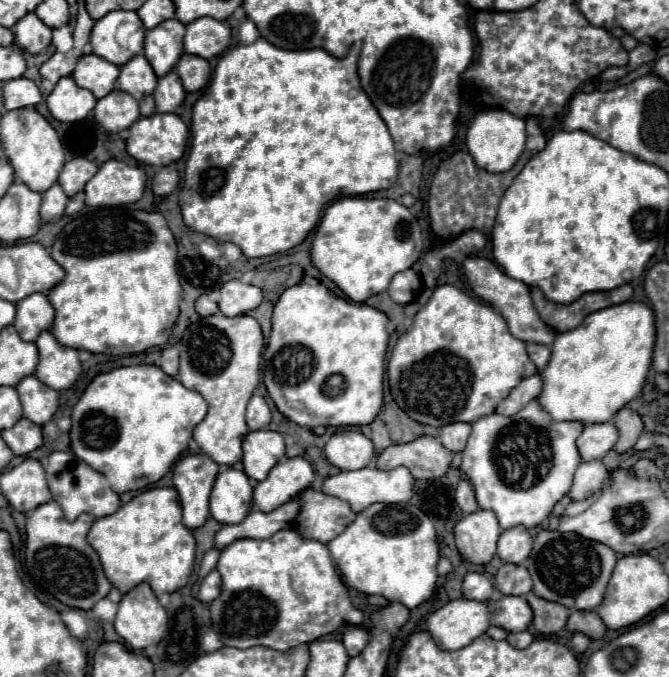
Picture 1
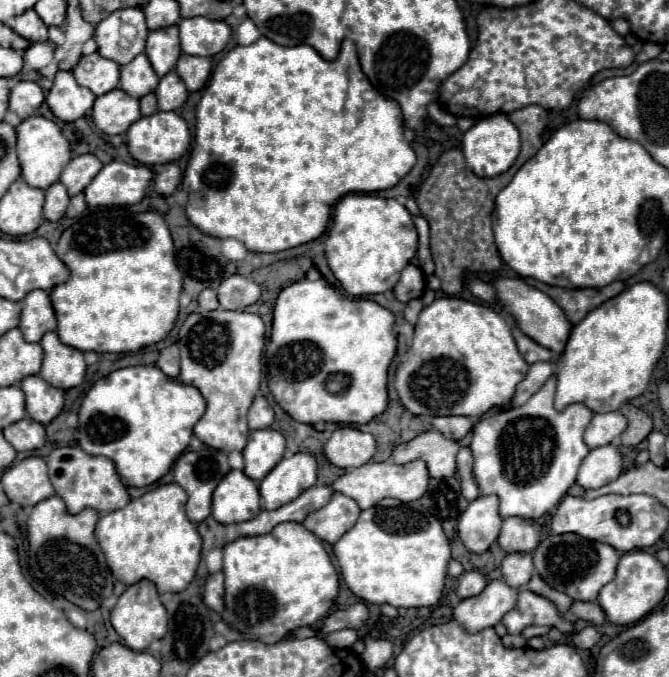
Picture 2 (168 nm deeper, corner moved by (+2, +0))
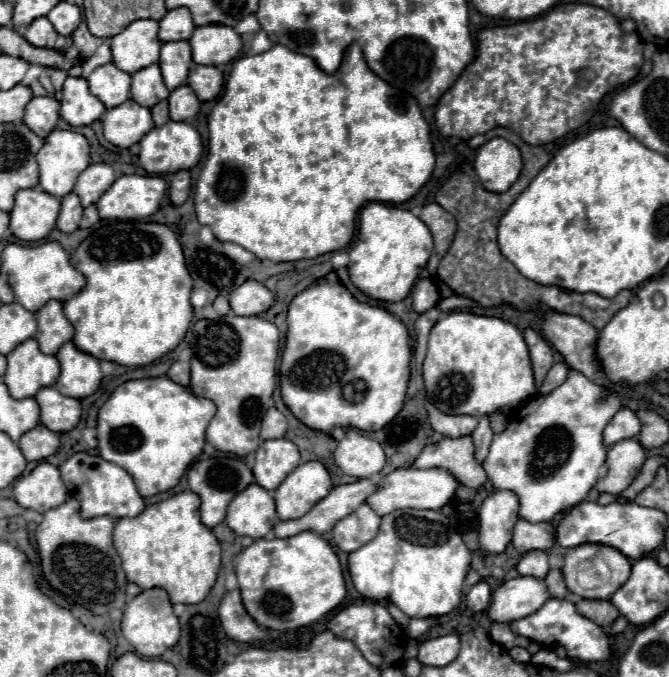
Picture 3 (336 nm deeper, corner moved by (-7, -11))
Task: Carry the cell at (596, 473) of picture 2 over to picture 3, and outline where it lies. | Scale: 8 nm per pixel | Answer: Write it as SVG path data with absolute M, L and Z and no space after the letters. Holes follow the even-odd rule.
M626 438L608 448L608 474L596 482L600 492L620 494L638 476L646 452L636 438Z

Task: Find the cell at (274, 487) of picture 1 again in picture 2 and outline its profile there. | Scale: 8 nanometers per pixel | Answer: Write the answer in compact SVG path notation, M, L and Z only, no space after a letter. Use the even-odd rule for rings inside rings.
M295 453L277 463L259 483L263 509L279 509L293 501L303 489L315 485L317 463L309 453Z

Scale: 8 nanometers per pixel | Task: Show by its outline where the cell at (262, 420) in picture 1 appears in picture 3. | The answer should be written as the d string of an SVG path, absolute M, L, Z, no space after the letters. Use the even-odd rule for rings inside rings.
M270 408L262 420L262 432L260 432L260 440L270 440L270 438L282 438L286 434L288 422L284 418L282 412L278 412L276 408Z

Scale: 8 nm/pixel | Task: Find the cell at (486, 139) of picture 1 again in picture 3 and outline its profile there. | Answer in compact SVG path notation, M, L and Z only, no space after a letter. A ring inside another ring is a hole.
M492 138L480 146L474 170L486 190L506 192L522 170L522 158L512 142L504 138Z

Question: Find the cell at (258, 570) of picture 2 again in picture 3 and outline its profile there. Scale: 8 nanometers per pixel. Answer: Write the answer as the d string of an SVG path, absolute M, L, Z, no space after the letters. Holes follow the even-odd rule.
M300 532L290 538L260 538L254 540L236 556L236 576L248 614L266 630L298 630L306 628L328 612L332 612L346 596L346 584L340 568L340 560L332 550L330 542L314 532Z

